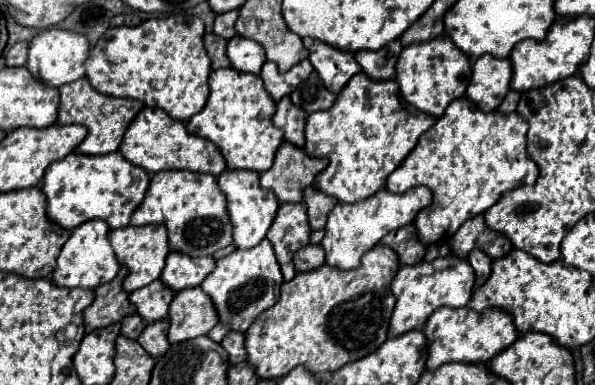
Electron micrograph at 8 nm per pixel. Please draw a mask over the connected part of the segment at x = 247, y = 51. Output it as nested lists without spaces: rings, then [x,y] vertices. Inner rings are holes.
[[[233,36],[227,42],[227,58],[231,62],[231,68],[249,72],[249,74],[259,74],[263,62],[265,62],[265,50],[253,40]]]

